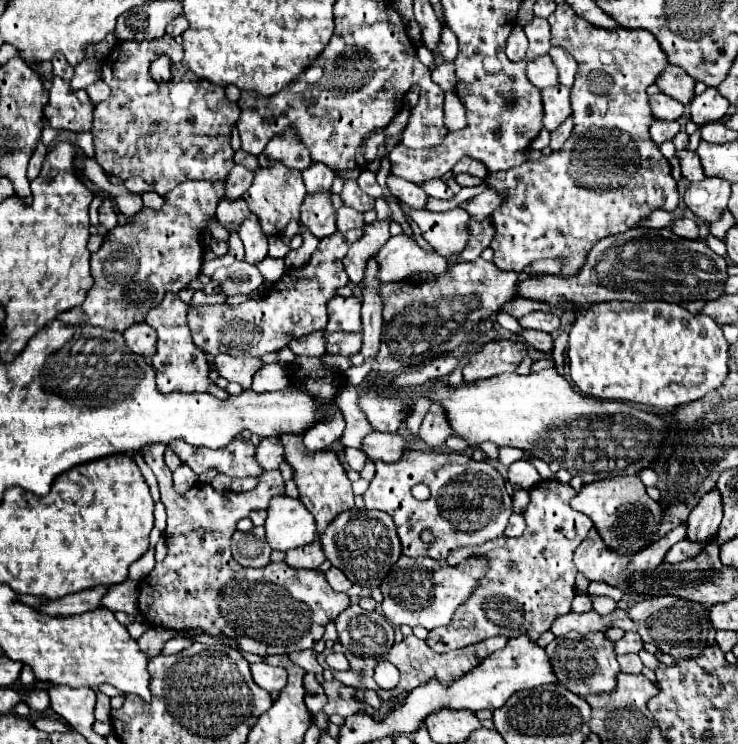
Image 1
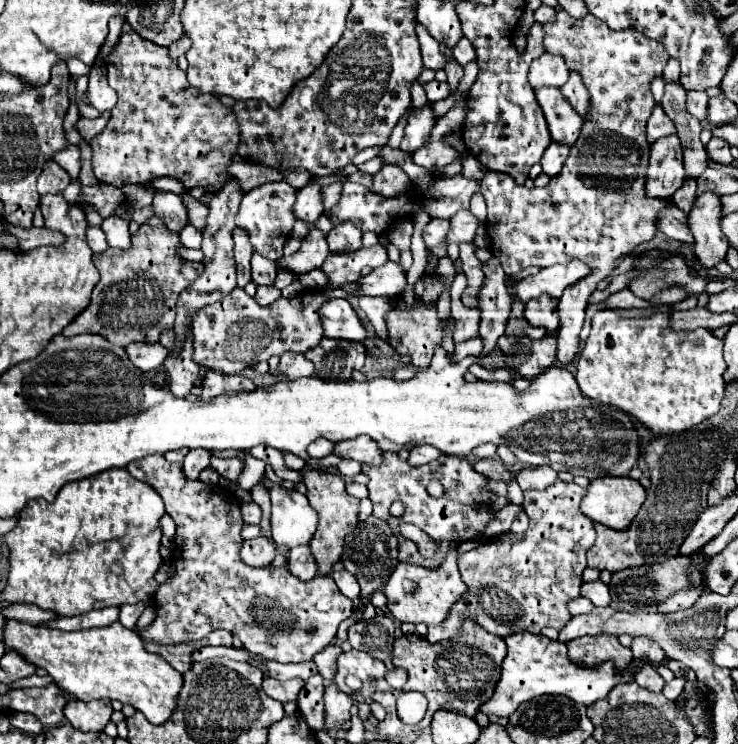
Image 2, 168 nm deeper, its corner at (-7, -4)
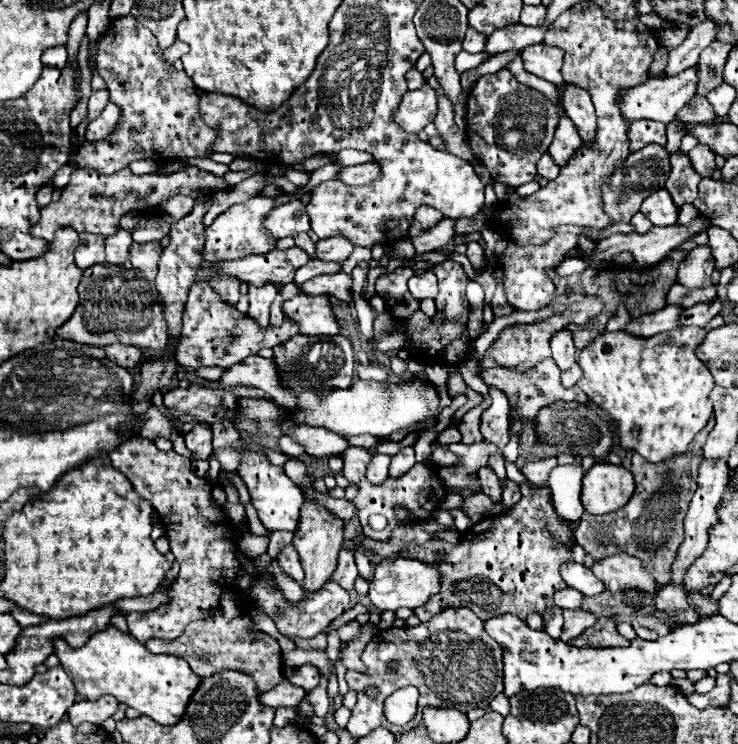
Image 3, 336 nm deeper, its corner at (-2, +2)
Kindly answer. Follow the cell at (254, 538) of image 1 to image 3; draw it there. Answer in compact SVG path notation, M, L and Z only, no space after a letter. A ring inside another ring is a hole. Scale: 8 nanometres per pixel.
M246 532L238 544L240 544L240 552L244 552L244 556L248 556L248 558L254 560L254 558L258 558L260 554L266 552L266 548L268 548L268 538Z

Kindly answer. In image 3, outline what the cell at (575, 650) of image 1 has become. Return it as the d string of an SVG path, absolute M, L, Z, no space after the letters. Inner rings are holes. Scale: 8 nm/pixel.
M612 618L598 620L592 628L588 628L582 636L572 640L576 647L596 646L596 648L616 648L616 646L628 646L630 640L618 634L616 622Z

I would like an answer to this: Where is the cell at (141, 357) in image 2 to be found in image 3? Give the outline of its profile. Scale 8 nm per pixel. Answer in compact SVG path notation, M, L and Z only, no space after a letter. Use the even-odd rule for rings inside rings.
M110 344L110 346L104 346L104 352L106 352L108 360L120 364L122 368L134 368L142 362L142 350L138 350L134 346Z

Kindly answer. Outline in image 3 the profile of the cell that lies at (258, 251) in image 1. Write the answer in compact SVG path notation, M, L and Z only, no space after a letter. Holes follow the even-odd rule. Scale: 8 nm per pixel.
M250 284L250 292L248 292L248 316L252 316L252 320L258 320L260 328L268 328L268 318L270 318L270 304L274 302L278 290L274 284L266 284L262 288L256 288Z

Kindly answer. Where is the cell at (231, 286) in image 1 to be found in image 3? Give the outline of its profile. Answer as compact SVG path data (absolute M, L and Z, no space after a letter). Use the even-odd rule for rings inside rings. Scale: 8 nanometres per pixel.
M310 260L306 266L298 268L296 270L296 276L294 276L294 282L296 284L302 284L318 274L332 274L332 272L338 272L340 270L340 264L338 262L322 262L322 260Z

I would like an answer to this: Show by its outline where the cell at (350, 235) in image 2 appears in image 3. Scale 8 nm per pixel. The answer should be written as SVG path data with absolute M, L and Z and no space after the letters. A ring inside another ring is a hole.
M336 236L336 238L328 238L328 240L320 240L316 244L316 258L342 264L352 254L352 250L354 250L354 246L346 238Z

